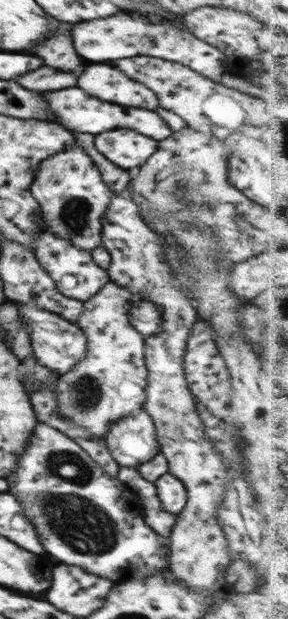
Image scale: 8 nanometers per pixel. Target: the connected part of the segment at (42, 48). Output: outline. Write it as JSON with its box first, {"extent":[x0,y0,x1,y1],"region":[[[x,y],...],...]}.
{"extent":[32,30,82,72],"region":[[[60,30],[58,34],[38,42],[32,52],[40,56],[46,66],[52,66],[60,72],[76,72],[76,68],[82,64],[80,56],[72,46],[70,30]]]}

